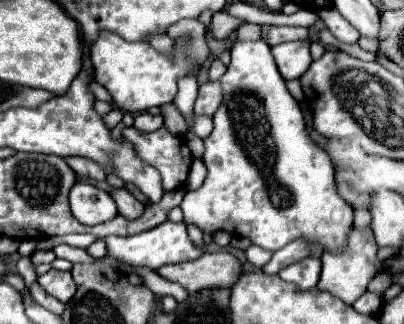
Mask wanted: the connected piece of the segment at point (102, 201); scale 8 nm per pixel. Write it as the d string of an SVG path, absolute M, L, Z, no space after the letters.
M77 182L69 192L73 216L87 226L103 224L117 216L115 200L101 188L85 182Z

